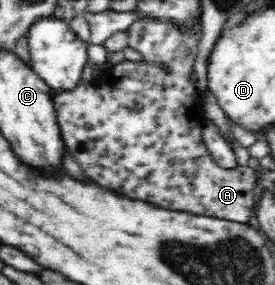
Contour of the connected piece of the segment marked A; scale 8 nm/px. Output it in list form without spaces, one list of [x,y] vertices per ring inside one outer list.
[[[137,19],[128,28],[128,46],[140,52],[142,60],[112,66],[113,81],[107,82],[107,86],[95,87],[79,78],[73,89],[54,90],[57,125],[66,149],[71,151],[84,174],[105,188],[123,192],[133,199],[153,200],[153,204],[178,212],[249,223],[256,206],[253,196],[255,171],[249,165],[230,169],[217,166],[203,141],[202,96],[191,83],[201,35],[201,29],[190,34],[189,30],[175,28],[173,23],[161,19]]]

